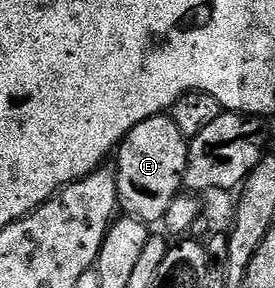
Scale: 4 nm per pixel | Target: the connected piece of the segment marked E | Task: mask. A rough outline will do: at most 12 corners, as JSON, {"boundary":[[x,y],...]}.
{"boundary":[[166,114],[116,151],[118,201],[161,223],[183,193],[188,139]]}

